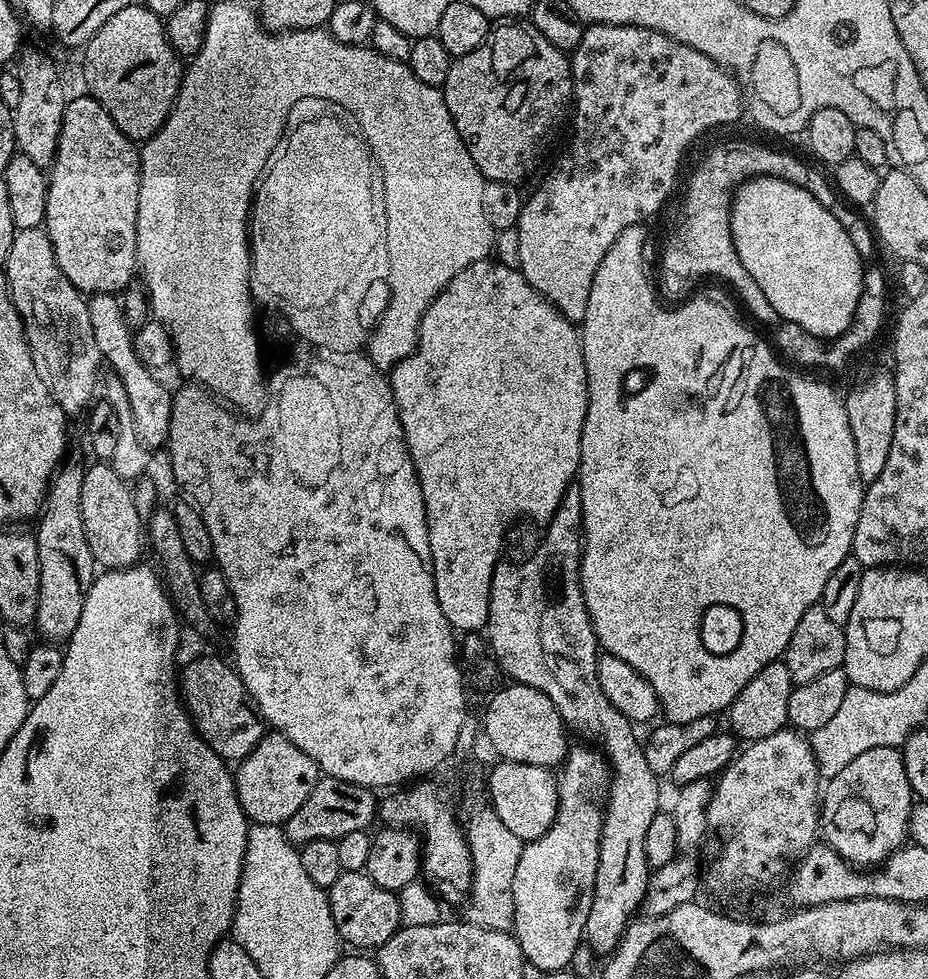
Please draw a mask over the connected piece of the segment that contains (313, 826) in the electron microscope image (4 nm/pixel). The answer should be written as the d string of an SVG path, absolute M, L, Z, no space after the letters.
M321 775L320 781L310 790L310 798L302 802L301 808L283 824L283 830L288 840L296 846L315 840L338 841L346 834L363 832L368 823L378 816L377 793L370 788L363 788L350 782L342 782L333 776Z

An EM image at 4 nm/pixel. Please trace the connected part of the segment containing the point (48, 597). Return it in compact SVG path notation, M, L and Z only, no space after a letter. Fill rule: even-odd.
M71 458L65 459L52 475L52 482L39 513L40 525L34 528L40 563L40 589L38 590L38 614L35 631L38 630L43 641L60 644L67 641L82 618L82 606L86 606L86 594L92 589L92 582L98 575L96 559L90 554L90 542L86 542L86 530L82 530L82 478L85 465Z

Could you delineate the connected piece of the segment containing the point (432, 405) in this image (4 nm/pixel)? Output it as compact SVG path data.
M495 258L476 260L470 266L466 266L466 270L462 270L458 273L455 278L440 291L438 298L434 298L434 302L430 302L426 314L422 314L422 322L420 323L420 333L418 334L416 349L402 362L398 362L391 368L390 383L392 385L392 401L396 404L396 419L400 421L400 425L404 431L404 441L408 443L408 453L414 462L414 470L418 474L418 482L420 483L422 498L424 499L424 505L426 506L426 522L428 523L430 554L432 555L432 573L434 574L434 582L436 583L438 606L442 606L442 614L446 614L446 622L457 633L479 633L488 623L490 582L492 581L492 575L494 574L497 563L501 559L500 551L504 548L504 535L507 534L508 527L510 527L515 520L537 520L537 522L540 523L540 526L547 525L549 518L551 518L551 516L558 510L562 498L568 493L568 489L573 487L574 481L577 479L580 470L582 426L586 422L586 410L588 409L588 375L586 374L586 362L584 361L584 345L580 342L580 332L573 321L567 320L565 316L550 303L550 301L545 300L543 296L538 294L538 290L534 290L534 286L530 286L530 282L526 282L526 278L520 273L519 267L512 265L511 268L508 264L499 264Z

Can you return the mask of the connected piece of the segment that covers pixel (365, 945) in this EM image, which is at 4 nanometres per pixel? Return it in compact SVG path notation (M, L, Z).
M365 871L343 872L338 882L326 891L330 914L333 915L341 941L345 945L353 944L356 947L353 949L378 950L402 927L399 895L378 886L378 882L371 880Z

